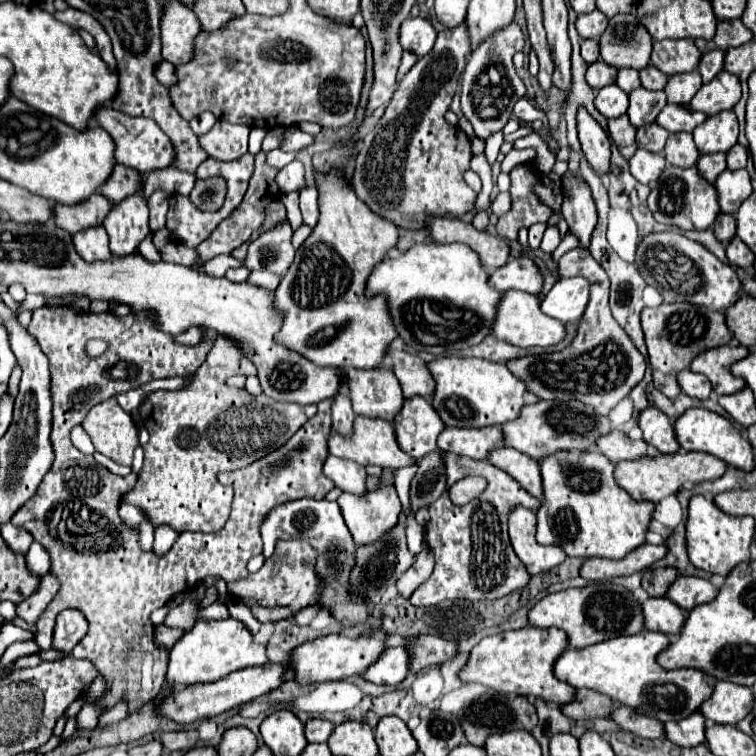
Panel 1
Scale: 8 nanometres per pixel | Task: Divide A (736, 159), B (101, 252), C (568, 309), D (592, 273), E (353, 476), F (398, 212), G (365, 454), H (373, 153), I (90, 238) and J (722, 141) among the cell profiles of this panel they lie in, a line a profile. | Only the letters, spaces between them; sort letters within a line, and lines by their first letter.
A
B I
C
D
E
F H
G
J

